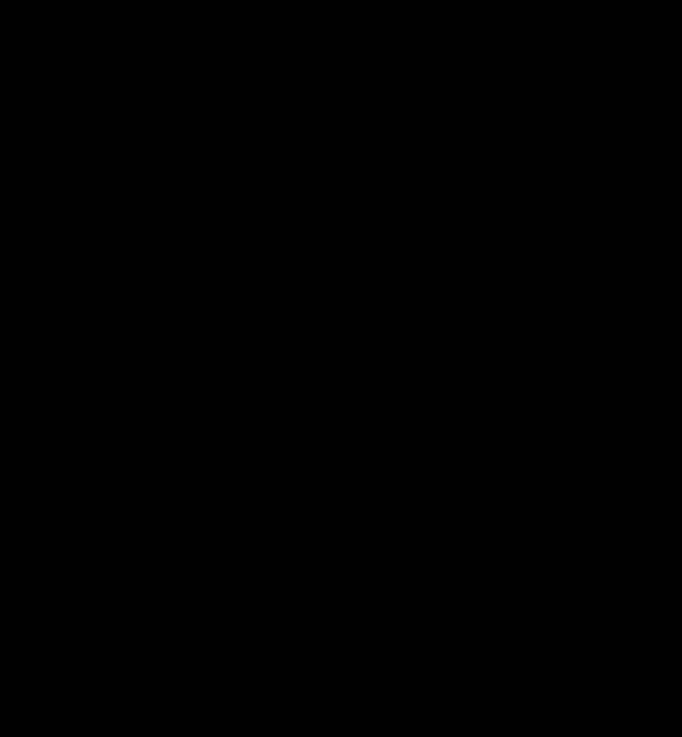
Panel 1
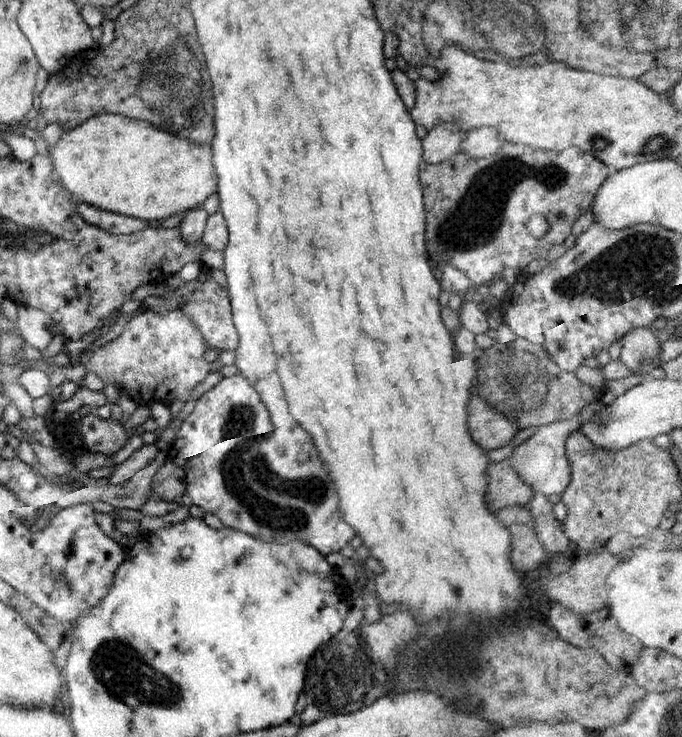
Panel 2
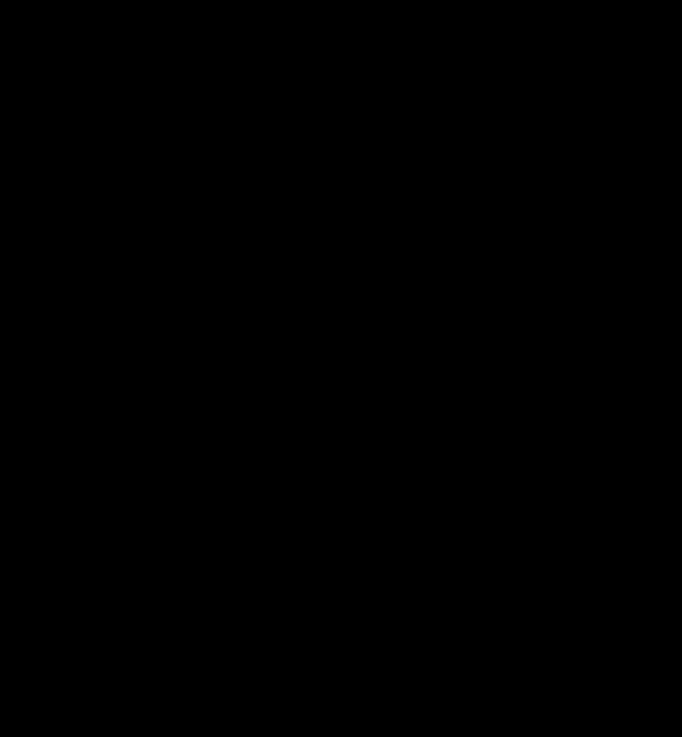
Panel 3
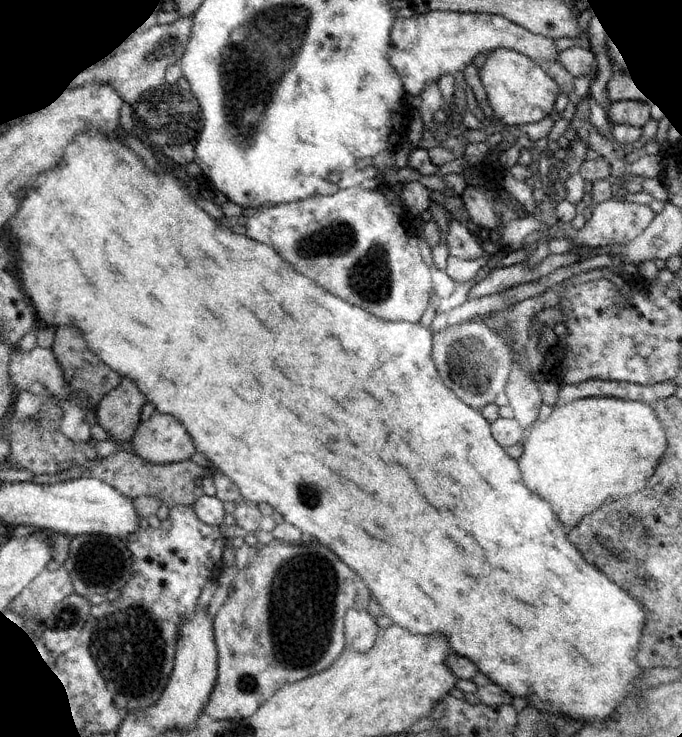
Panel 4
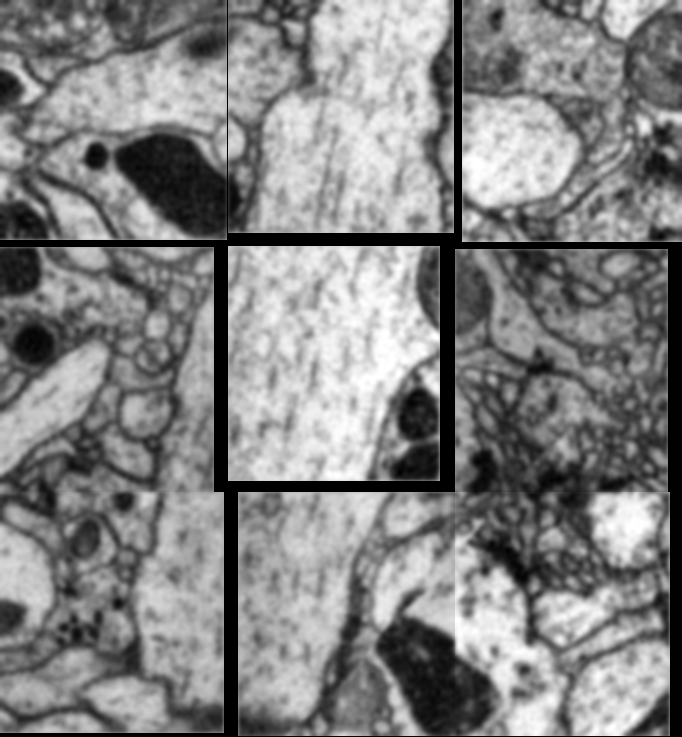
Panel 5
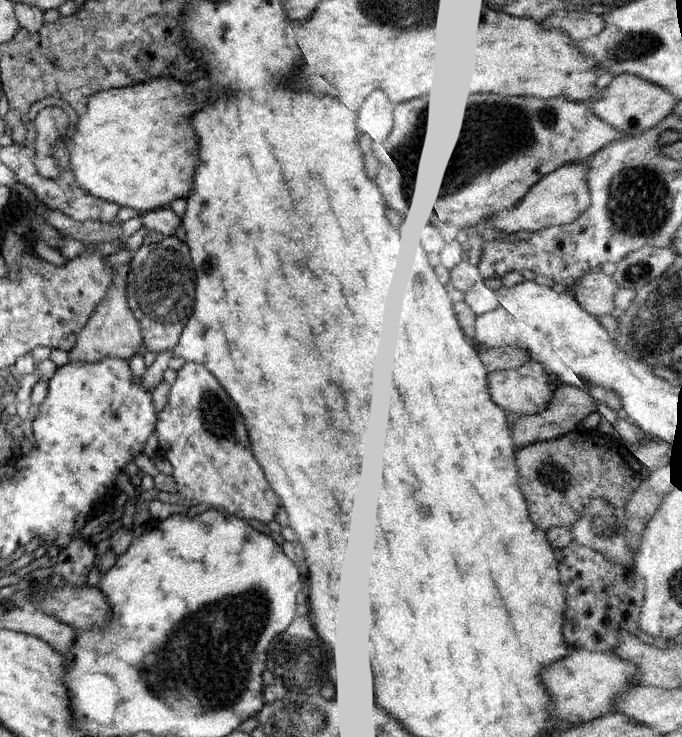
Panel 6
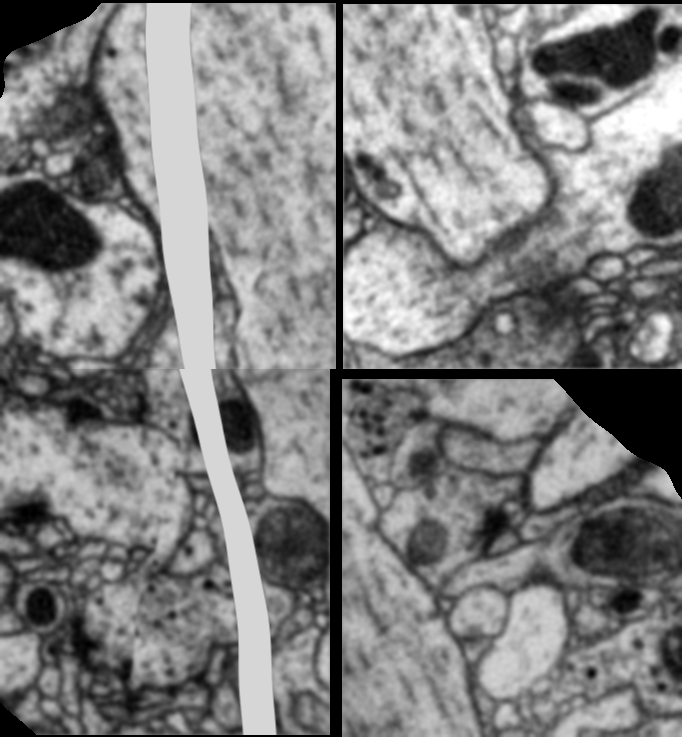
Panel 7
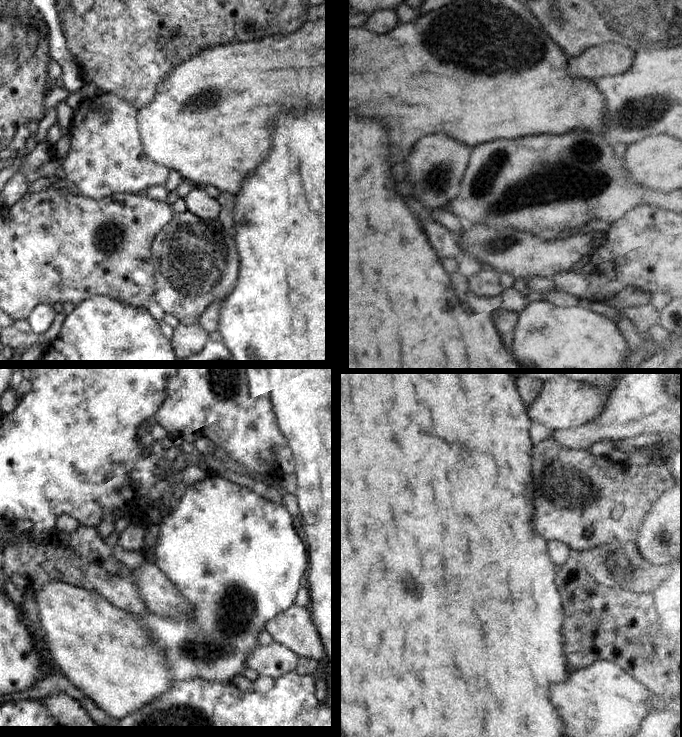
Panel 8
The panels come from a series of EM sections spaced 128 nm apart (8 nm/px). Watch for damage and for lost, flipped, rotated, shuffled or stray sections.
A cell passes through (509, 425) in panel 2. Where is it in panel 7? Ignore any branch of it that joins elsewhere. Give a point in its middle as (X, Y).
(482, 610)

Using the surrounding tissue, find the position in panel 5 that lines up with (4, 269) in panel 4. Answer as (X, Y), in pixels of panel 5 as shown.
(138, 636)

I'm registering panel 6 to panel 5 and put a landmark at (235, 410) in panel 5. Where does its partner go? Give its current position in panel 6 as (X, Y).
(413, 403)

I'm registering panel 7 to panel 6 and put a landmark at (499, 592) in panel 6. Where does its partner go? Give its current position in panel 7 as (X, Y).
(314, 96)

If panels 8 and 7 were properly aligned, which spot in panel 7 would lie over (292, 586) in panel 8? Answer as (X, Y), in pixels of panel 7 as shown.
(118, 212)

